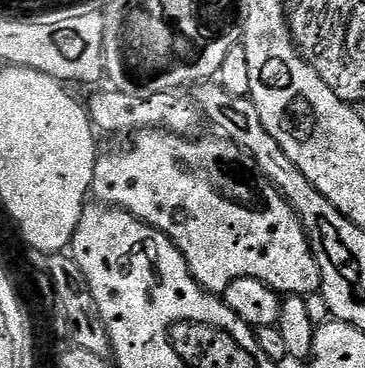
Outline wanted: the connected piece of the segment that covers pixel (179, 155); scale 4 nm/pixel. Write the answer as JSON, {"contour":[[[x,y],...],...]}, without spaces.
{"contour":[[[168,130],[137,131],[127,146],[98,157],[90,185],[93,197],[98,197],[95,199],[99,203],[126,210],[168,235],[184,256],[192,276],[211,294],[225,295],[228,284],[241,278],[260,280],[282,296],[319,293],[322,273],[306,229],[290,201],[262,175],[248,151],[225,136],[217,137],[191,140],[182,136],[176,140]]]}

